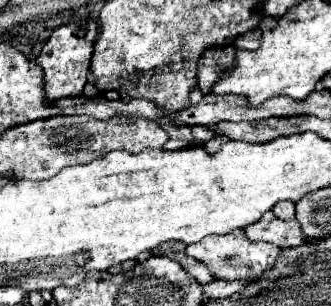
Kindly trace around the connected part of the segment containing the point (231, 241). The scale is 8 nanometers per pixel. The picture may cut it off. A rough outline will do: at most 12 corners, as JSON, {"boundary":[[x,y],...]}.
{"boundary":[[244,230],[206,236],[186,254],[218,280],[258,280],[280,248]]}

